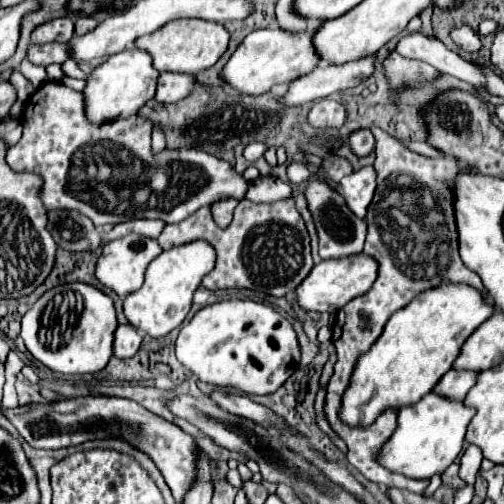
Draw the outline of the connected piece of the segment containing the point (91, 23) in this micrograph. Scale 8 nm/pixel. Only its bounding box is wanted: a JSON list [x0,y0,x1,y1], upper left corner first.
[75,17,97,37]

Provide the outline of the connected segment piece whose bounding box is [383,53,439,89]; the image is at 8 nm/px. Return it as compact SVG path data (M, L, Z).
M391 53L385 59L385 73L389 77L389 83L393 89L401 87L403 83L415 83L415 81L433 81L439 71L423 61L405 59L399 53Z

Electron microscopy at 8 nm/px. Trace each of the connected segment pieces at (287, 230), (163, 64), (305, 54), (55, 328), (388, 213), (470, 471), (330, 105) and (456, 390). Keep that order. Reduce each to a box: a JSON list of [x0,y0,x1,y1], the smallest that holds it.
[[157,197,313,297],[135,19,229,75],[223,29,319,95],[21,283,117,375],[325,127,485,493],[459,445,481,485],[309,99,345,127],[435,369,479,399]]

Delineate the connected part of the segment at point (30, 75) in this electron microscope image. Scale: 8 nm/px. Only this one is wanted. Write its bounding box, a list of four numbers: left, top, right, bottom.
[21,58,47,88]

